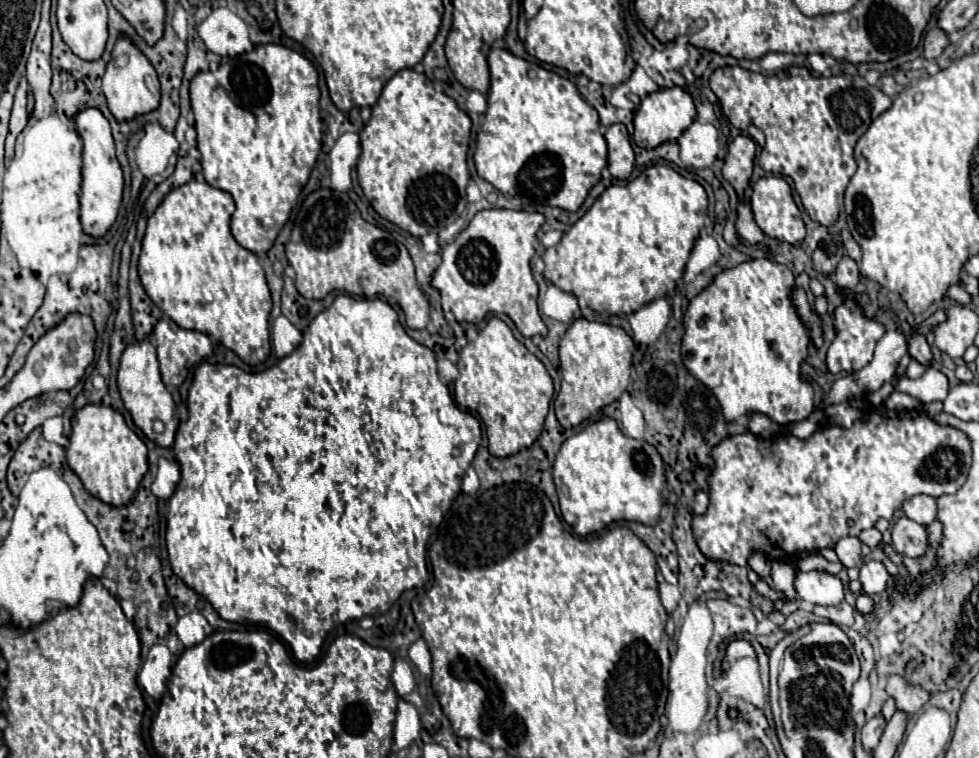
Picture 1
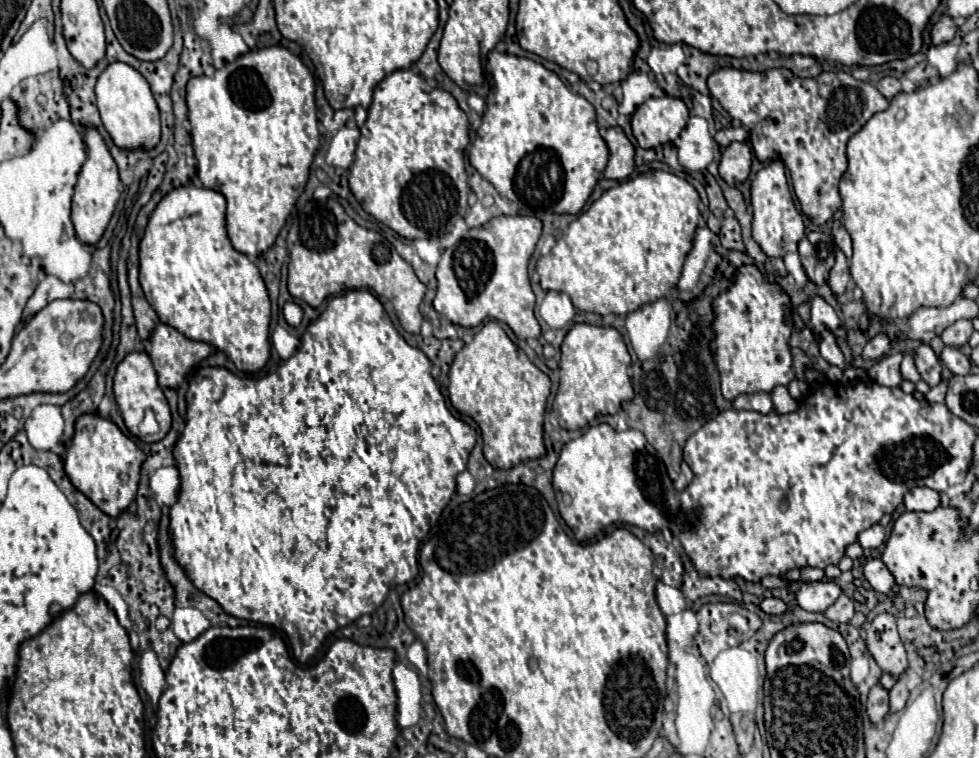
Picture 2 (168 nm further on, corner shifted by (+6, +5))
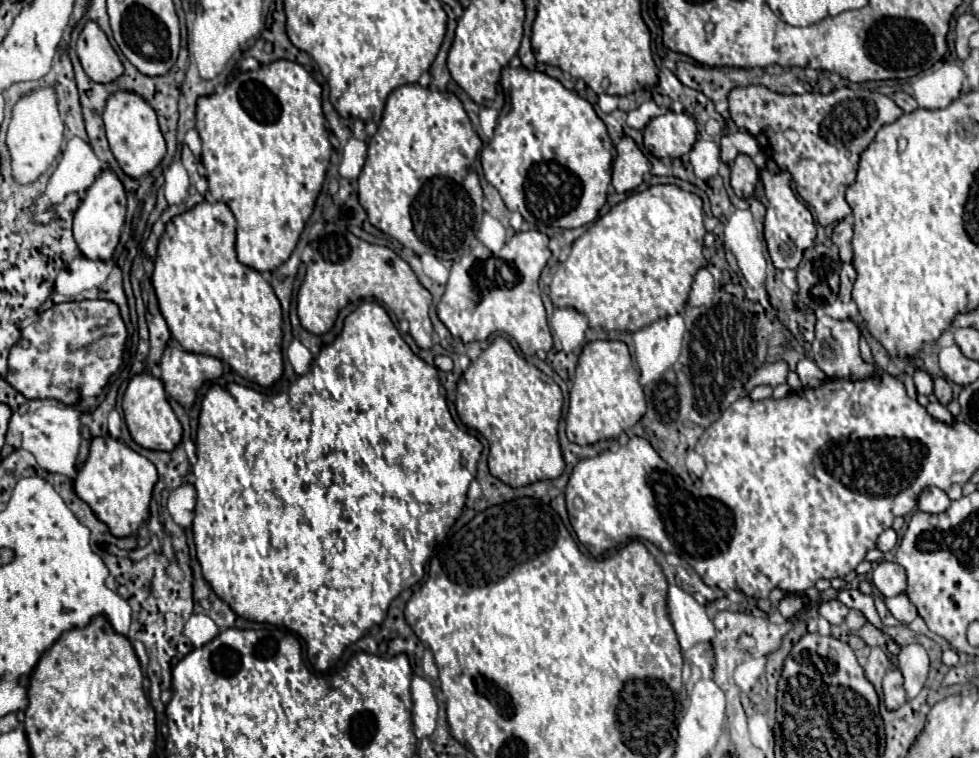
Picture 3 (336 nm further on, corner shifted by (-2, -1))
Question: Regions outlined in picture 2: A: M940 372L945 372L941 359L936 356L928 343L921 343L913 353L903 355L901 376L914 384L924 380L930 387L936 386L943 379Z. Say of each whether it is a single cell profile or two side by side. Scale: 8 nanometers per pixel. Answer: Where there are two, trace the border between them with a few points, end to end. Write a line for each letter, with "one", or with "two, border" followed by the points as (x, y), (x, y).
A: two, border (913, 353), (913, 364), (921, 378)

